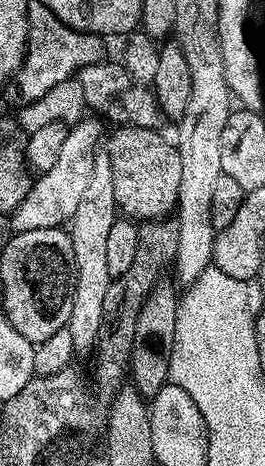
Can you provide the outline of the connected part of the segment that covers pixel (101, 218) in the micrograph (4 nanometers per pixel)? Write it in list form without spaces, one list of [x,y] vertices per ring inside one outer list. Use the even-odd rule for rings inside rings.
[[[99,151],[95,165],[92,168],[91,182],[78,204],[78,210],[69,222],[68,235],[75,254],[76,275],[75,295],[69,316],[68,329],[71,331],[71,340],[74,343],[74,354],[92,354],[97,347],[99,327],[103,323],[103,302],[107,295],[112,277],[105,261],[108,234],[113,222],[117,219],[117,204],[114,202],[114,180],[112,178],[111,163],[108,152]]]

